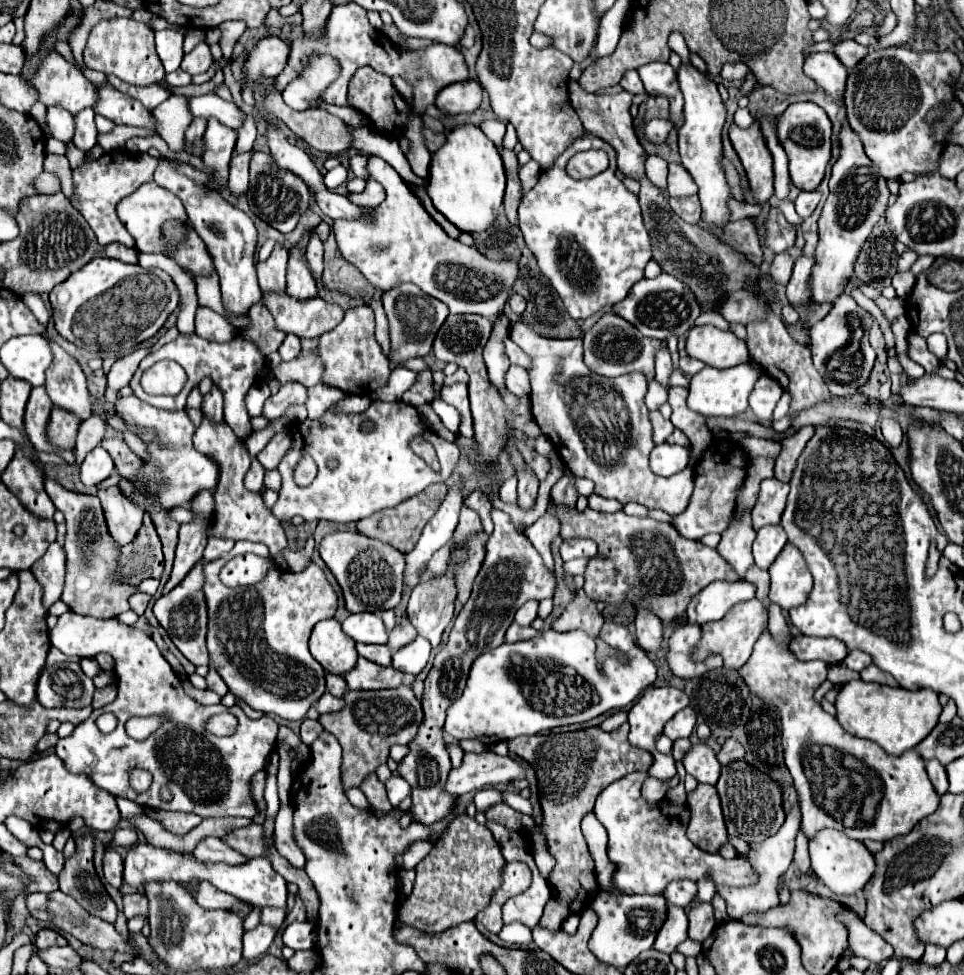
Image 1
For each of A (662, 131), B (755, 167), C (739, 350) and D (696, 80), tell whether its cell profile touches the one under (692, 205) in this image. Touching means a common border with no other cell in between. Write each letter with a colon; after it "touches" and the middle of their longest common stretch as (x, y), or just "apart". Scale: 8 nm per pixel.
A: apart
B: apart
C: apart
D: touches (700, 205)

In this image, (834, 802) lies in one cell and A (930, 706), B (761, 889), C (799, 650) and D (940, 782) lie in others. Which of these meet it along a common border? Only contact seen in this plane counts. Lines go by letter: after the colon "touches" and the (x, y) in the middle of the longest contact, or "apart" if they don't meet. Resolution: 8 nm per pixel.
A: touches (870, 740)
B: touches (800, 815)
C: touches (804, 660)
D: touches (930, 780)

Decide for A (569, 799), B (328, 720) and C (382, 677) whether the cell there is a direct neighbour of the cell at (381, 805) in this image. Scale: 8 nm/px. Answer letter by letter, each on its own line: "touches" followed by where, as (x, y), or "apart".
A: apart
B: touches (365, 777)
C: apart

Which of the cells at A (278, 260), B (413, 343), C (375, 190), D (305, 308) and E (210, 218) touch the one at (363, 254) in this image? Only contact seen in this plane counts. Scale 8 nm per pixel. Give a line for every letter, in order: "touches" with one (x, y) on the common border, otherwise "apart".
A: apart
B: touches (423, 292)
C: touches (383, 188)
D: apart
E: apart

